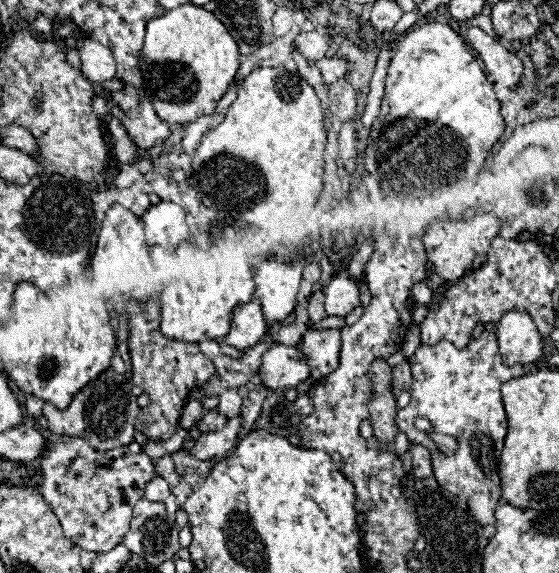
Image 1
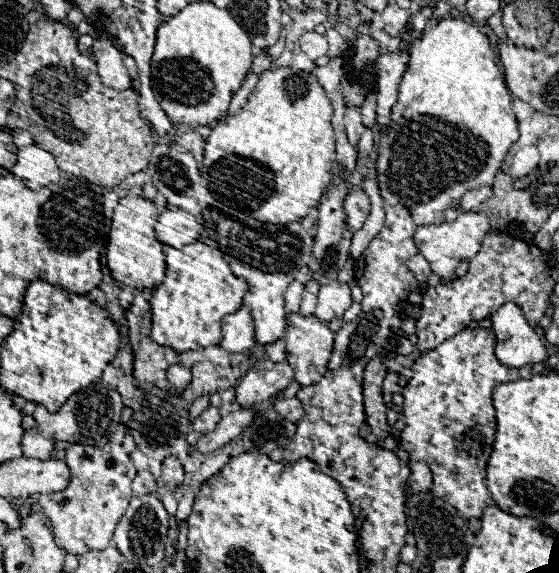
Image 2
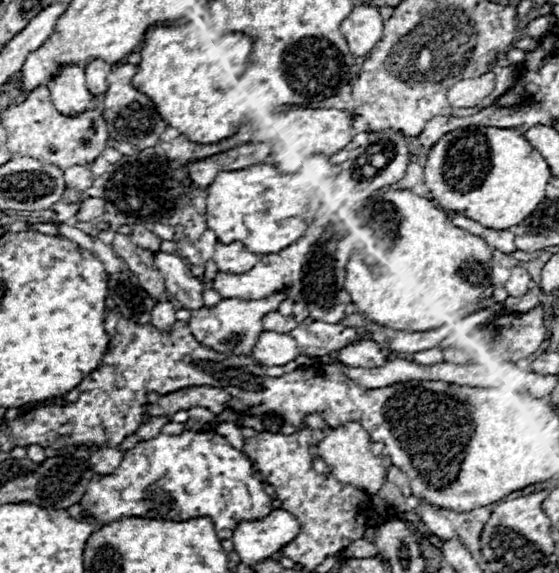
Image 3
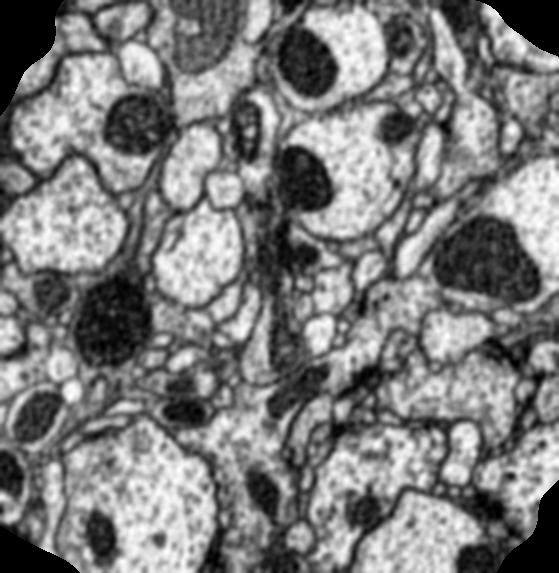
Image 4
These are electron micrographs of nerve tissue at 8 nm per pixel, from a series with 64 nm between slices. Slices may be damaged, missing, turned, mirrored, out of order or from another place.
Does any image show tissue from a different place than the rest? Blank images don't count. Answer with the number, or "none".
none

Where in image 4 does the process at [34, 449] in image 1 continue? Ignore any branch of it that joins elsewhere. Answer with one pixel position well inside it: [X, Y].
[0, 300]

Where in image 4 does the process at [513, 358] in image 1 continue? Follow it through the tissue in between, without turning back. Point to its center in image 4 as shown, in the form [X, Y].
[465, 437]

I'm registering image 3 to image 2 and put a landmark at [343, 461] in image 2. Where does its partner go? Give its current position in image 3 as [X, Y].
[118, 376]

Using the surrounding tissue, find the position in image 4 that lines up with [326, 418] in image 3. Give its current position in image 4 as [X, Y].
[404, 334]

